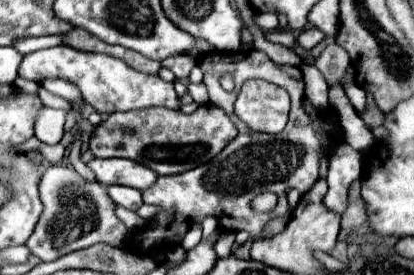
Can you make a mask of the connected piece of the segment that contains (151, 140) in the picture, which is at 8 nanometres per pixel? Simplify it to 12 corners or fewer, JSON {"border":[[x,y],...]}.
{"border":[[211,103],[195,113],[113,113],[91,133],[95,157],[157,175],[211,161],[237,137]]}

